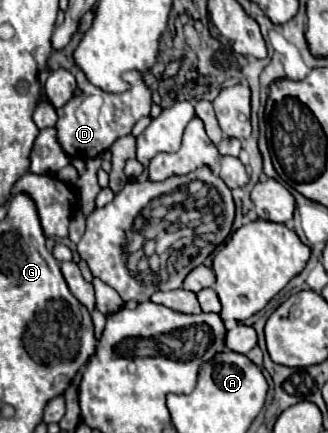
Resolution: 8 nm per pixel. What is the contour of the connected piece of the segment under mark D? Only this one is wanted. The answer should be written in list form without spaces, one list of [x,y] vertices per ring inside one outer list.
[[[77,71],[77,85],[83,91],[83,95],[73,97],[65,107],[61,107],[57,111],[59,121],[55,125],[57,129],[57,141],[63,149],[65,155],[69,155],[71,159],[93,159],[97,155],[101,155],[103,151],[107,151],[119,137],[129,135],[133,125],[149,115],[149,99],[151,99],[151,91],[145,87],[143,83],[143,75],[137,77],[137,73],[125,73],[125,81],[129,81],[131,89],[119,95],[113,93],[105,93],[93,85],[89,85],[89,81],[85,81],[85,75],[81,71]]]

